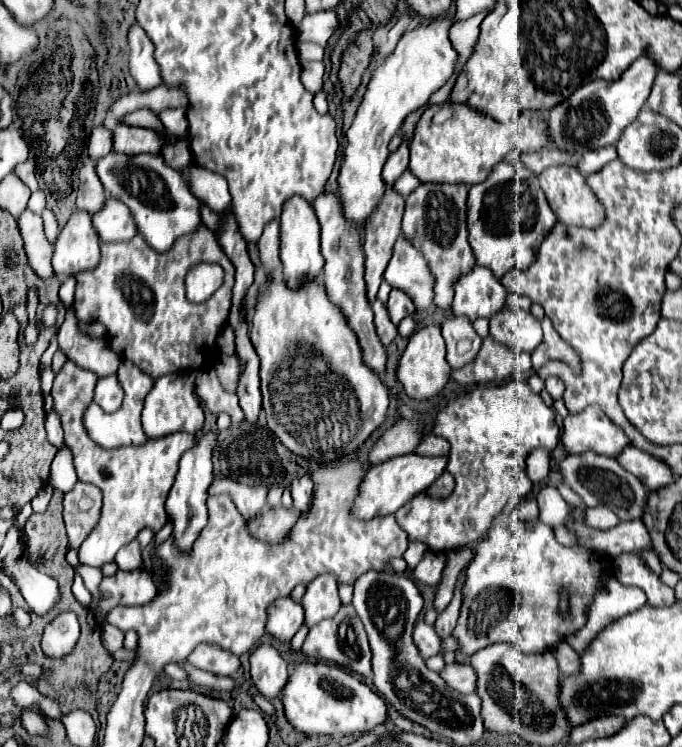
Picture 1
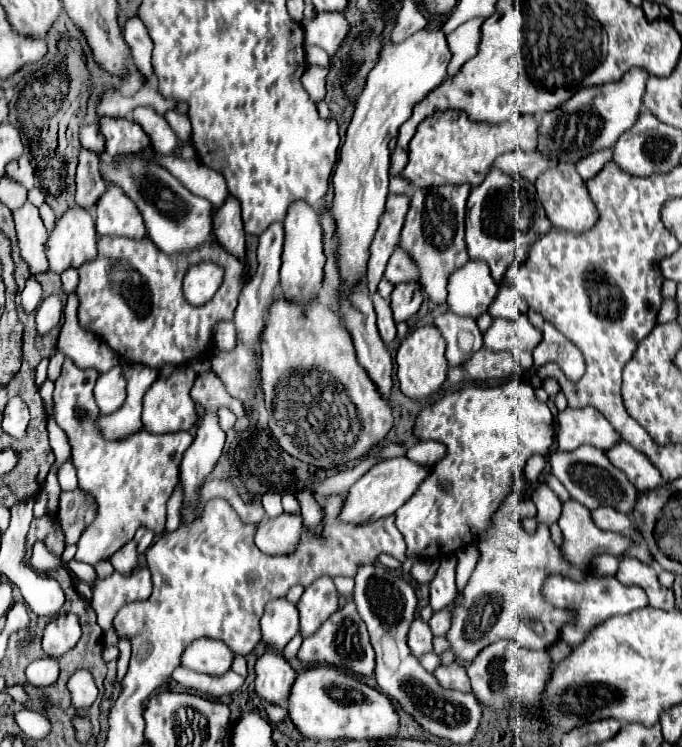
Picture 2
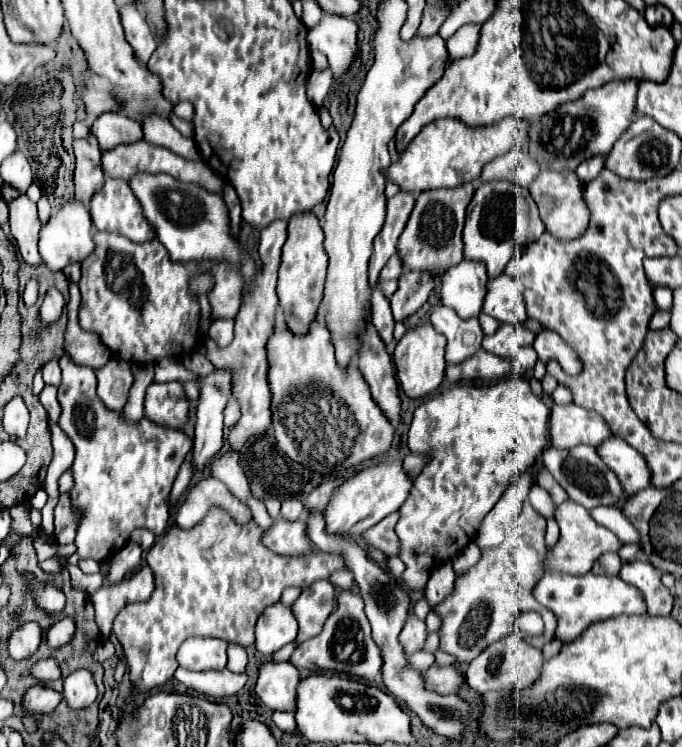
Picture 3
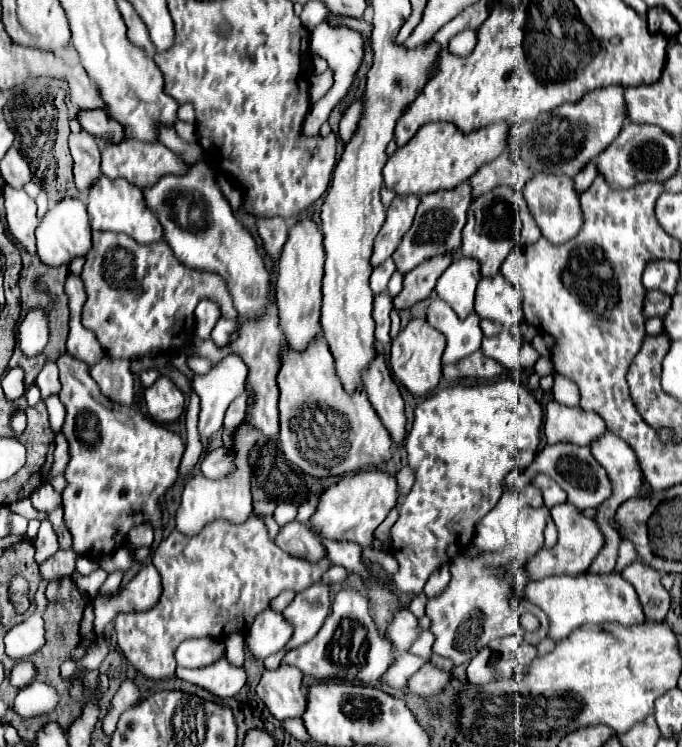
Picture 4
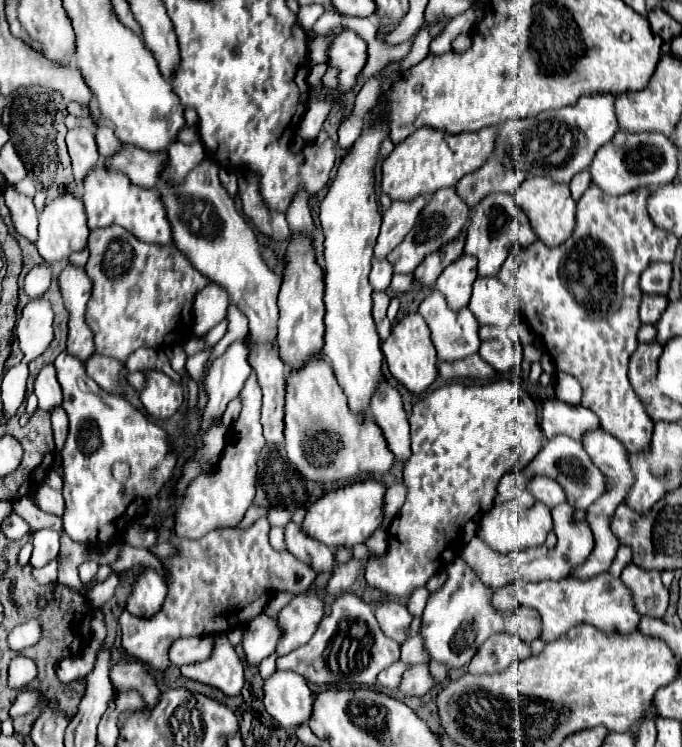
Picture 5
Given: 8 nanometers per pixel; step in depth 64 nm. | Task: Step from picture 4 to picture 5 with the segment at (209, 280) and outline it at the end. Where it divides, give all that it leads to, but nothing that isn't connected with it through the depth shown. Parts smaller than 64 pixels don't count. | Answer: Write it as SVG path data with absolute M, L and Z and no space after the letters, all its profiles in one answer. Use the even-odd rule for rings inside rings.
M120 226L98 228L90 232L88 240L88 264L86 274L92 280L92 298L86 310L86 324L94 332L96 354L104 354L126 362L132 352L144 346L162 346L172 340L184 340L192 328L192 304L194 296L208 286L210 278L200 274L186 258L176 250L174 244L146 244L136 240L130 232Z

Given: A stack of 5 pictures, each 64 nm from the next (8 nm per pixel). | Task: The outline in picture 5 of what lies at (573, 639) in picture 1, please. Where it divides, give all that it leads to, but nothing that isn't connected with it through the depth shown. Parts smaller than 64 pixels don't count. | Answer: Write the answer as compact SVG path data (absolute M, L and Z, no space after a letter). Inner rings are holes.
M610 572L598 574L588 580L578 580L574 576L568 576L562 580L544 580L536 584L512 582L496 590L494 606L504 612L514 612L518 606L536 608L544 620L544 626L542 626L544 642L552 642L564 636L570 628L578 624L592 624L608 632L612 630L632 632L638 628L638 622L640 622L640 614L636 612L632 592L624 586L620 578L614 578Z

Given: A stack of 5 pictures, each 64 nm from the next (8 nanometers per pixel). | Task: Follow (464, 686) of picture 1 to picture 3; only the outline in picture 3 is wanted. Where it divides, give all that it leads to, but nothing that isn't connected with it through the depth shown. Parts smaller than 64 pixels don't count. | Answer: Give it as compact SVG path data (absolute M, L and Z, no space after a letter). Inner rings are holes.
M432 666L424 672L428 690L436 690L438 694L454 694L464 684L464 676L456 666Z

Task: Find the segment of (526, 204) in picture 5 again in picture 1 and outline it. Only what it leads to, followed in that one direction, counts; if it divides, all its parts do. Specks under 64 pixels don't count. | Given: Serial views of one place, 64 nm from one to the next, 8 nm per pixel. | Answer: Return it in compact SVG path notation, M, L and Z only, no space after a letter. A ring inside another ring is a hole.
M568 164L550 166L540 174L540 186L546 192L548 202L556 210L558 222L586 226L586 228L596 228L596 226L600 226L600 222L604 222L606 210L604 210L602 202L596 198L596 194L588 188L588 182L578 168L568 166Z

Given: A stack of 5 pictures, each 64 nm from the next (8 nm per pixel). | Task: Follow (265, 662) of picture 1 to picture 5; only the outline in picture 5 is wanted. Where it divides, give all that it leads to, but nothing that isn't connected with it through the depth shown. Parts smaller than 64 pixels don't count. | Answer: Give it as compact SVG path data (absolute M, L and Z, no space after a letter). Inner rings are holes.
M278 670L264 680L264 706L284 728L306 724L312 712L312 692L306 680L292 670Z

